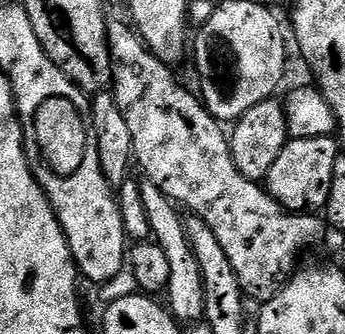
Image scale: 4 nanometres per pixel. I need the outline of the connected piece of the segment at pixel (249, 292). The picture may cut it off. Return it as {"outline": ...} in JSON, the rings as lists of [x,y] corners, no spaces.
{"outline":[[[114,19],[107,20],[106,42],[110,52],[112,92],[120,111],[124,111],[128,131],[132,131],[137,168],[139,165],[146,172],[145,180],[151,181],[165,197],[169,197],[183,210],[190,209],[186,211],[208,223],[208,228],[216,234],[224,255],[228,255],[232,271],[236,271],[243,294],[251,302],[265,303],[272,300],[286,282],[295,276],[302,248],[310,249],[313,245],[320,244],[322,236],[328,233],[325,220],[313,213],[286,212],[259,182],[240,175],[232,159],[227,130],[222,130],[225,129],[223,122],[215,119],[195,94],[193,97],[184,86],[178,85],[170,70],[173,68],[146,46],[133,24],[121,25]]]}

